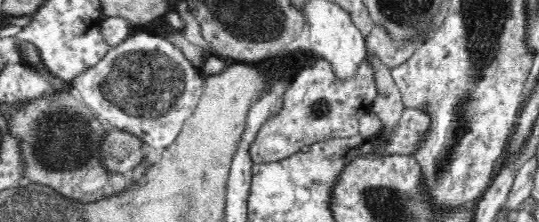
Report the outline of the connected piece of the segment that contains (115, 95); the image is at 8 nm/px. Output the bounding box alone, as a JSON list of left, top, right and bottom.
[70,27,205,149]

